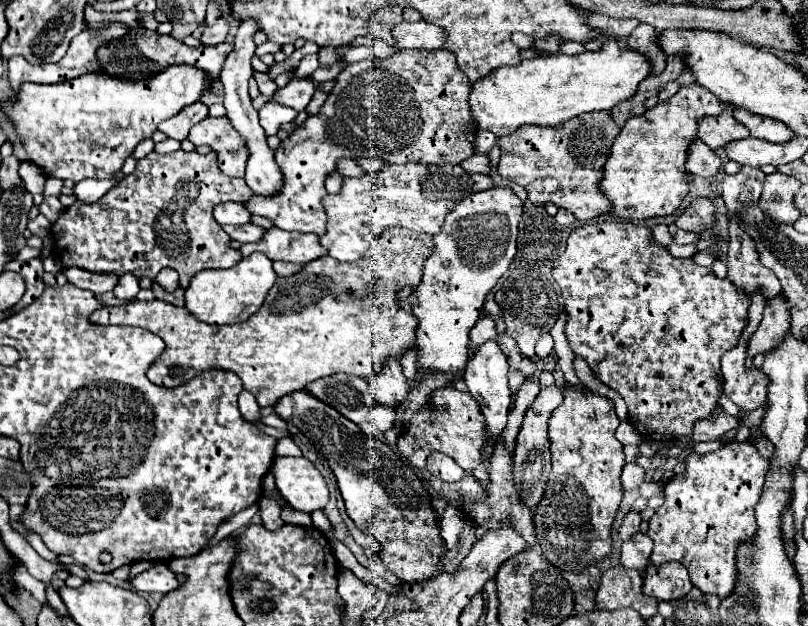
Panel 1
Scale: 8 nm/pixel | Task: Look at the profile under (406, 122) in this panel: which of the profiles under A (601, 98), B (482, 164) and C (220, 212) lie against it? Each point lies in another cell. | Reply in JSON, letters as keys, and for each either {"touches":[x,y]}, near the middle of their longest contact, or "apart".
{"A":{"touches":[470,110]},"B":{"touches":[466,158]},"C":{"touches":[245,209]}}

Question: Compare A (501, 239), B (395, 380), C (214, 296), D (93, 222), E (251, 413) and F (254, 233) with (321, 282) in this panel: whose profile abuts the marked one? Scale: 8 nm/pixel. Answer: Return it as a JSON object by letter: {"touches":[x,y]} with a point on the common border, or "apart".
{"A":{"touches":[426,260]},"B":{"touches":[383,367]},"C":{"touches":[233,323]},"D":{"touches":[168,302]},"E":{"touches":[252,395]},"F":"apart"}

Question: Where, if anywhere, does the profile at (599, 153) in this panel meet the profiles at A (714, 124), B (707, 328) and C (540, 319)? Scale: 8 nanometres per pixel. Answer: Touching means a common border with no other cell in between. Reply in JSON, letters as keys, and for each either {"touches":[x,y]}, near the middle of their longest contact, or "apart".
{"A":"apart","B":{"touches":[588,221]},"C":{"touches":[535,203]}}

